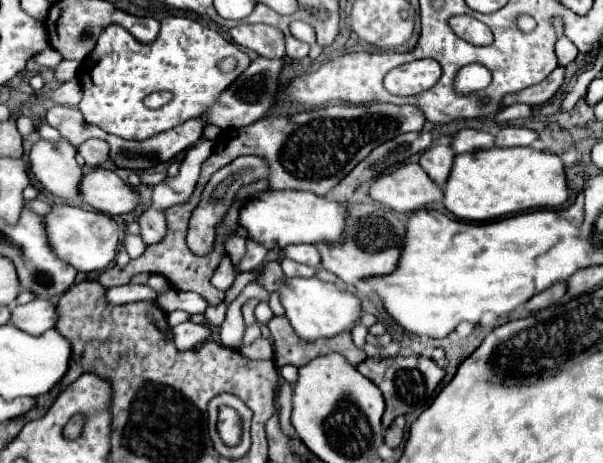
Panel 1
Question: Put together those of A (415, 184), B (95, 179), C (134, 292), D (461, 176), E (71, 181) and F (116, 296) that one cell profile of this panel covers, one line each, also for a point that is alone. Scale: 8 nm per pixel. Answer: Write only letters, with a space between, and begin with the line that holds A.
A
B
C F
D
E

